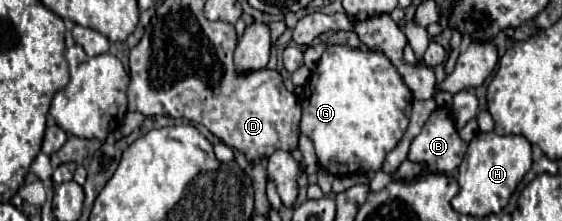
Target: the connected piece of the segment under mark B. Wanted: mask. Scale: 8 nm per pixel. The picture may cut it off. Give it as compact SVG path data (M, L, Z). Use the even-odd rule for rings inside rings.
M437 109L413 139L409 161L425 163L429 171L451 173L465 157L467 143L459 137L449 109Z

